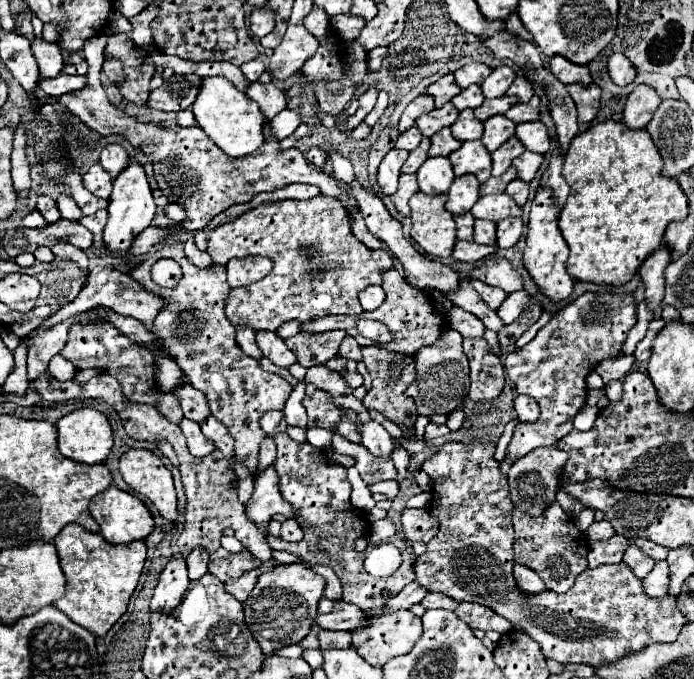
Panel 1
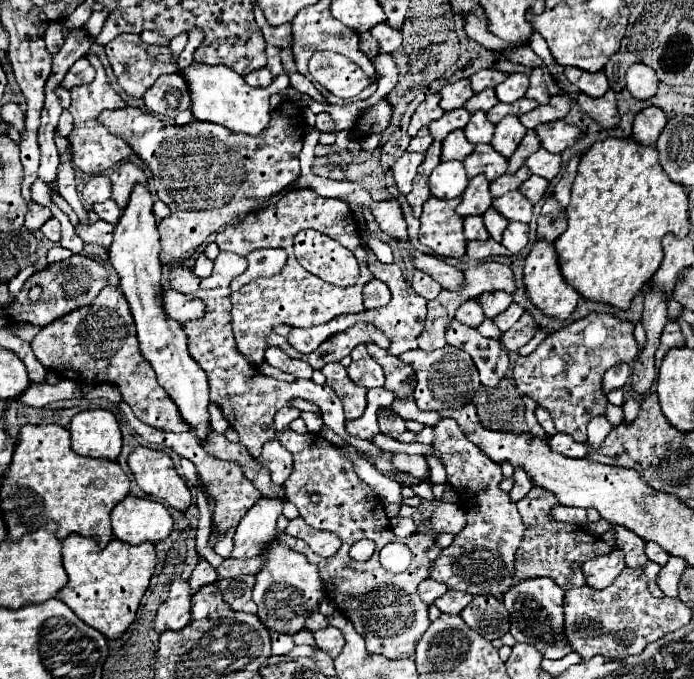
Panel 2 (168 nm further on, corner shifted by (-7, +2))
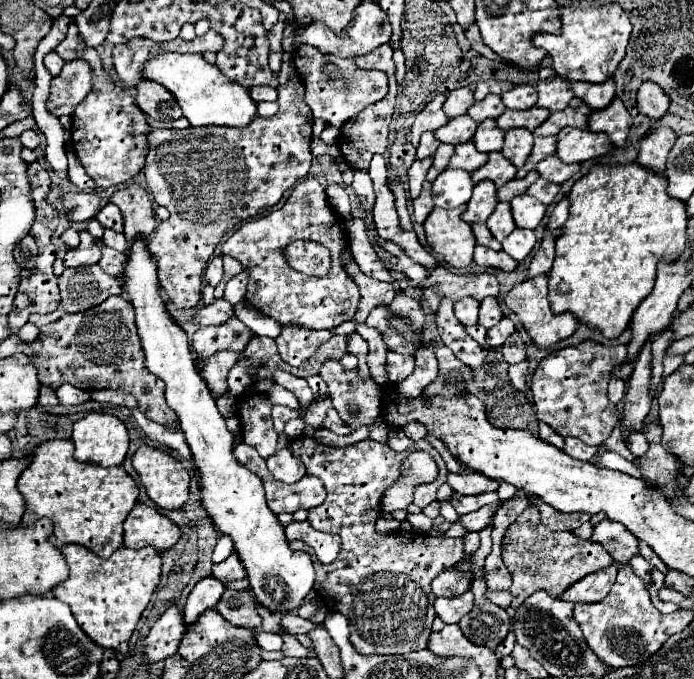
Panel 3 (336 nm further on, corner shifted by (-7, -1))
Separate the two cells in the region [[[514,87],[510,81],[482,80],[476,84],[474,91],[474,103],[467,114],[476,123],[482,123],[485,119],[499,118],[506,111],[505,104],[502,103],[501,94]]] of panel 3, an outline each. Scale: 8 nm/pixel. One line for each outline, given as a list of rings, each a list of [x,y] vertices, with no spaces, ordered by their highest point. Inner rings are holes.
[[[482,80],[476,84],[476,91],[474,91],[474,98],[476,101],[485,99],[486,95],[497,94],[501,96],[507,90],[514,87],[510,81],[496,81],[496,80]]]
[[[497,94],[486,95],[485,99],[476,101],[467,114],[471,119],[474,119],[476,123],[482,123],[485,119],[499,118],[506,111],[505,104],[502,103],[501,96]]]

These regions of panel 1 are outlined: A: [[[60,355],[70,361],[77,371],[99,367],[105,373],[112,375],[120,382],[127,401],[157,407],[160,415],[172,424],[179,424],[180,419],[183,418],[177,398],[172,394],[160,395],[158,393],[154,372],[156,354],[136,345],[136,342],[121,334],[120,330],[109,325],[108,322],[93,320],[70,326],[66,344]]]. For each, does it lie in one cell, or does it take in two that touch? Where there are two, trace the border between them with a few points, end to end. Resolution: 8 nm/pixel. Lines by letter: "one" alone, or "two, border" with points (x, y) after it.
A: one

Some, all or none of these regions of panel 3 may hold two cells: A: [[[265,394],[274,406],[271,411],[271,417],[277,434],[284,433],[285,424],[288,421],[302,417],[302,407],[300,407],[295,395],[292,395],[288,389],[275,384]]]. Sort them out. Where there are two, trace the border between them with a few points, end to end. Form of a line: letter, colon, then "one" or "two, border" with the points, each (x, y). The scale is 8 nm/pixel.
A: two, border (273, 405), (283, 404), (298, 409), (301, 412)

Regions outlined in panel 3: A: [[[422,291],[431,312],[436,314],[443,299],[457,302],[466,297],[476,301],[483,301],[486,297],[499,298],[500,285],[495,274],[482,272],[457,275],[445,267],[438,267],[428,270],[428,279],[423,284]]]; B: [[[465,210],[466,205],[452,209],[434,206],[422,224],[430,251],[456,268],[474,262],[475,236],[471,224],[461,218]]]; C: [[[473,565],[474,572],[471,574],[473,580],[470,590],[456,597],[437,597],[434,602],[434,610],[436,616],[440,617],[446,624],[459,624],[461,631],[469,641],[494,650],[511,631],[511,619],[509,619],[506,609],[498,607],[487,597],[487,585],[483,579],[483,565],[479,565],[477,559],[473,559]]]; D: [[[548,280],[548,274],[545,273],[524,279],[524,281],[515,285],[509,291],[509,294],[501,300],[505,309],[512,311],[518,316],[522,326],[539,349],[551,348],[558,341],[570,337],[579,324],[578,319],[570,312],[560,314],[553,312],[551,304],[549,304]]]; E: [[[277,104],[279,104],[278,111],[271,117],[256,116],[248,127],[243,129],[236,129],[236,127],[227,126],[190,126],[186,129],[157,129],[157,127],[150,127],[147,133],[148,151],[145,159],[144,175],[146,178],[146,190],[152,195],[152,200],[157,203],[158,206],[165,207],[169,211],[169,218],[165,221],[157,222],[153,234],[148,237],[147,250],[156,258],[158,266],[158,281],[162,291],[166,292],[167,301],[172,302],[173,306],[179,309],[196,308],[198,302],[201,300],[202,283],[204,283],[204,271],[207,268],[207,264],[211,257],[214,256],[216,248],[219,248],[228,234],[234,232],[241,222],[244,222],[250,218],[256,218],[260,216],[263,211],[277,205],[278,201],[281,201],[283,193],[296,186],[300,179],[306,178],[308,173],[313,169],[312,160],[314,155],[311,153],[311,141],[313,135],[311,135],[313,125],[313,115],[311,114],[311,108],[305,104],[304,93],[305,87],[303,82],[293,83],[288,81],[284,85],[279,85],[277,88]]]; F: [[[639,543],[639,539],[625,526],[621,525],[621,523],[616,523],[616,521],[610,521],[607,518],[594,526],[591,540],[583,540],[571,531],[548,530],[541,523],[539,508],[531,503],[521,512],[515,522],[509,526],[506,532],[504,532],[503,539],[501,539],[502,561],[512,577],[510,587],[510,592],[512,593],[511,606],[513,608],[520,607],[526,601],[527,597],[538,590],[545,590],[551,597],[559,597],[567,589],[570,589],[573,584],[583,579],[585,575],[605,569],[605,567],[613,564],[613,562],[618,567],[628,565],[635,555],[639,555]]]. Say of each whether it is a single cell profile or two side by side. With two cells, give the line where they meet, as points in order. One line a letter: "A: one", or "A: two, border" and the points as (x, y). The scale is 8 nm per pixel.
A: one
B: one
C: two, border (469, 590), (472, 592), (473, 604), (471, 610), (458, 621), (459, 623)
D: one
E: one
F: two, border (590, 540), (598, 542), (614, 561)

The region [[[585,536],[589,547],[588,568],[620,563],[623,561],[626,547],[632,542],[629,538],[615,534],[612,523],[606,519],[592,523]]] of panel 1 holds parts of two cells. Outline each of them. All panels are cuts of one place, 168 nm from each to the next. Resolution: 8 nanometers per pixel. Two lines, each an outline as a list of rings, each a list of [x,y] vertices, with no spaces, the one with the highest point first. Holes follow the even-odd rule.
[[[604,519],[599,522],[594,522],[591,524],[590,528],[586,530],[585,536],[588,541],[591,540],[607,540],[611,536],[615,536],[614,527],[610,521]]]
[[[619,534],[607,540],[588,541],[588,568],[596,568],[603,564],[618,564],[623,561],[626,547],[632,540]]]

